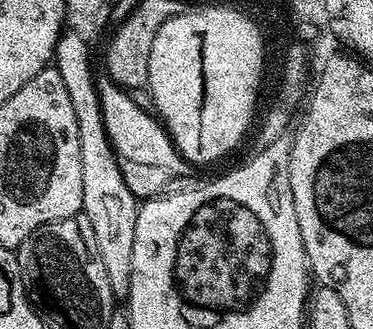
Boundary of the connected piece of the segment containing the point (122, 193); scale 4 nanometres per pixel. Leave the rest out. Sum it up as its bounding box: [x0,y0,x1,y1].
[54,30,138,297]

